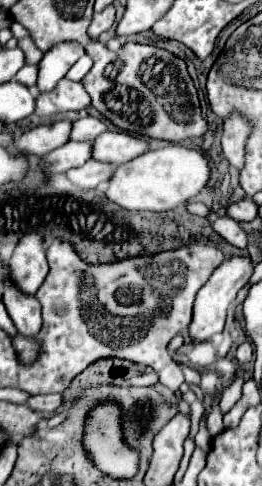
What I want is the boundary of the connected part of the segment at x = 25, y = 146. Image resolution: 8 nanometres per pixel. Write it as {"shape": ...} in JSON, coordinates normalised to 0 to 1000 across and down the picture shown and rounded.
{"shape":[[[221,247],[176,259],[145,259],[130,267],[92,272],[61,284],[61,305],[92,317],[137,317],[176,321],[206,305],[252,296],[267,288],[267,263],[275,247]]]}

